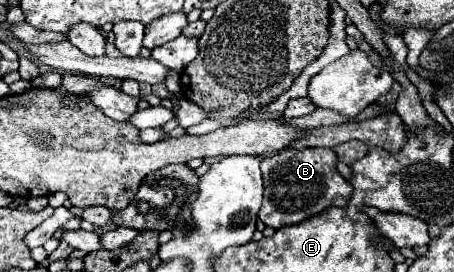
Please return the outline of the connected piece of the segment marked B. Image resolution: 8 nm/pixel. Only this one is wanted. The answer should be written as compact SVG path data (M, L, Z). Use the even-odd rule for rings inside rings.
M283 149L273 157L263 159L261 171L263 171L263 205L259 211L259 219L273 229L281 229L285 225L301 223L321 211L325 211L331 205L345 207L349 195L353 193L353 187L349 181L345 181L337 169L337 155L333 149Z

